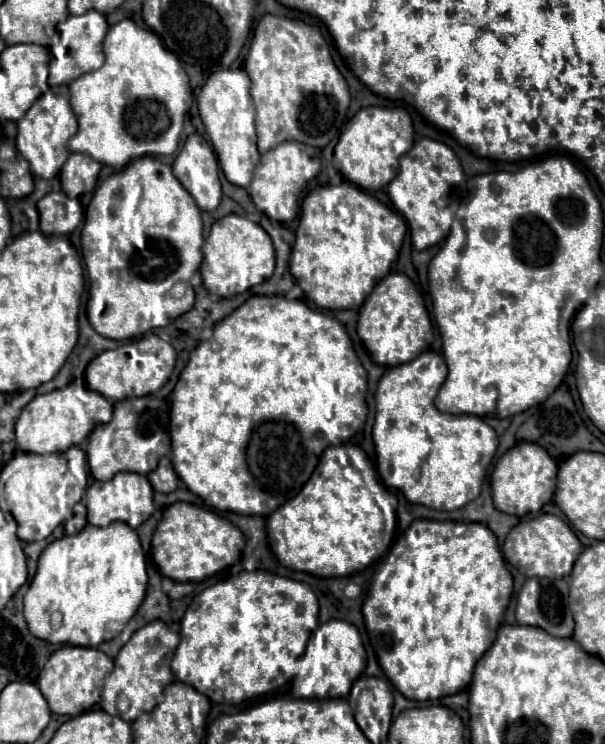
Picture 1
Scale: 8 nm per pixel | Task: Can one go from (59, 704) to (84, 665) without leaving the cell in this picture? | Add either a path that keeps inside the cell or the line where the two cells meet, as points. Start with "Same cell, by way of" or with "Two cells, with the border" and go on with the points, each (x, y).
Same cell, by way of (71, 682)

